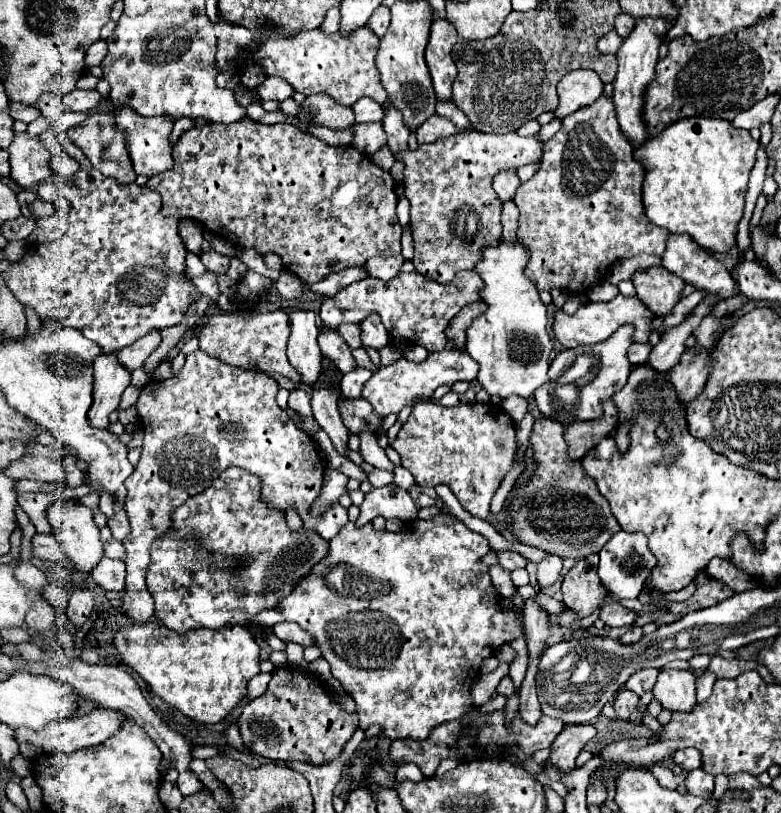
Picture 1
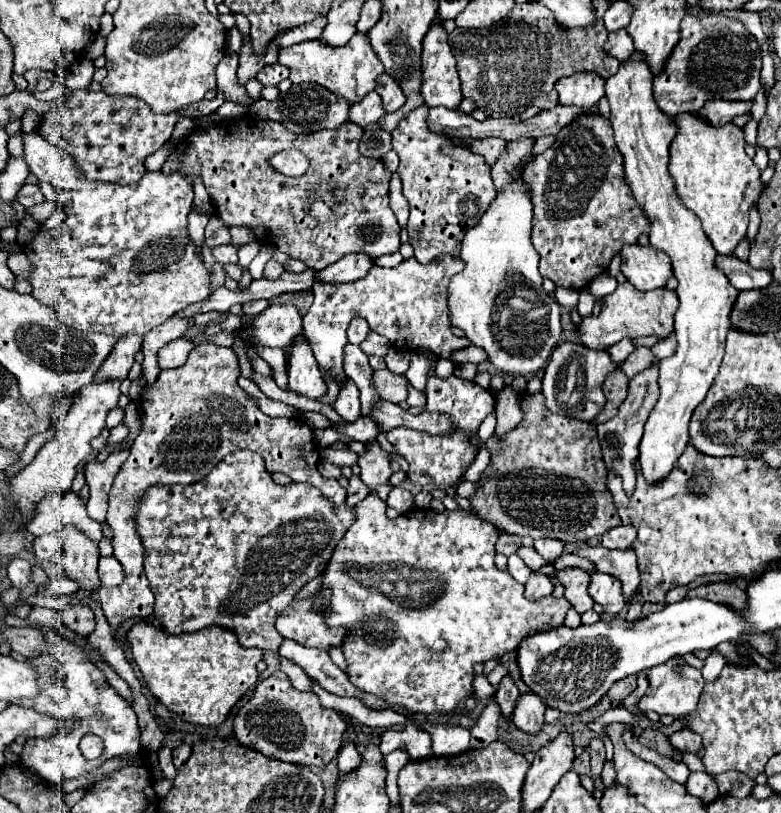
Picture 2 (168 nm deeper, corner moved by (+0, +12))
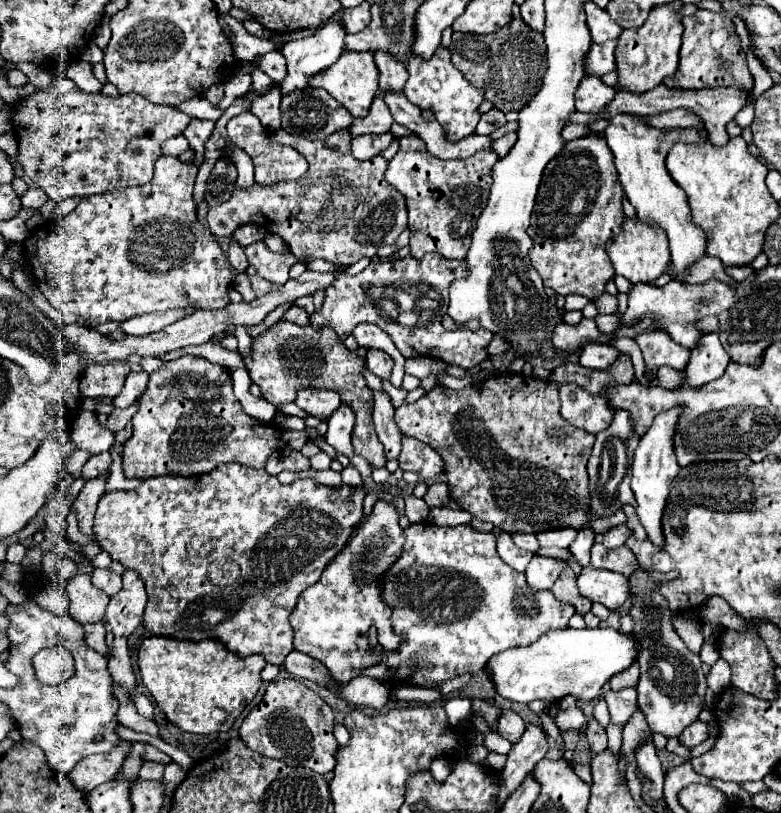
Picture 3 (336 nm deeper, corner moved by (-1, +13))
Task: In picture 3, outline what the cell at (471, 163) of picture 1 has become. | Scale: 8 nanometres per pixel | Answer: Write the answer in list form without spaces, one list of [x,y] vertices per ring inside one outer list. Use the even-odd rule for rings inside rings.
[[[416,134],[400,136],[396,138],[400,142],[398,154],[388,162],[386,170],[386,180],[406,196],[406,206],[408,206],[408,226],[412,230],[410,234],[410,248],[414,258],[422,258],[426,252],[438,252],[446,258],[456,258],[462,260],[470,248],[470,234],[476,228],[476,220],[486,206],[488,200],[488,190],[492,184],[492,166],[496,164],[498,156],[494,150],[482,150],[476,152],[474,156],[466,160],[440,160],[432,154],[428,154],[424,142]]]

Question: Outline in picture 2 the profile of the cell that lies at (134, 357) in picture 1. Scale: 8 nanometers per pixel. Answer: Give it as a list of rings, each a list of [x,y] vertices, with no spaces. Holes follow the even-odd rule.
[[[137,335],[121,337],[115,343],[109,357],[105,359],[105,365],[101,365],[101,369],[97,371],[97,377],[91,383],[127,379],[127,373],[135,361],[135,353],[141,349],[141,341],[143,341],[143,337],[137,337]]]

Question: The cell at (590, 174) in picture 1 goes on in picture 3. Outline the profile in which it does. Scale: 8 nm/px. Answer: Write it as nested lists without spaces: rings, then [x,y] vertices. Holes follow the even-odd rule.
[[[590,130],[588,136],[564,144],[562,152],[554,160],[550,160],[550,164],[544,170],[530,228],[528,228],[528,234],[534,240],[530,248],[530,260],[532,266],[538,270],[538,274],[542,276],[544,286],[552,288],[556,294],[562,296],[582,294],[590,300],[602,296],[606,282],[614,278],[614,268],[606,254],[606,244],[610,238],[622,232],[622,222],[624,222],[622,198],[624,198],[624,190],[614,168],[614,156],[604,136]]]

